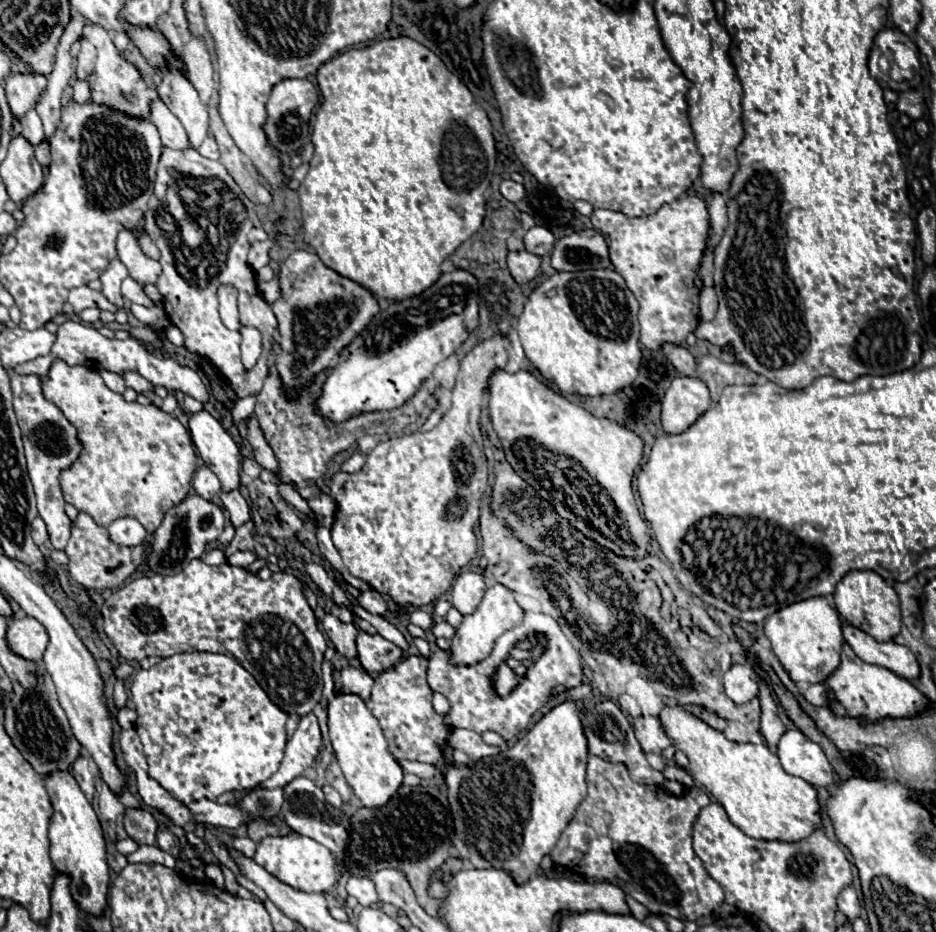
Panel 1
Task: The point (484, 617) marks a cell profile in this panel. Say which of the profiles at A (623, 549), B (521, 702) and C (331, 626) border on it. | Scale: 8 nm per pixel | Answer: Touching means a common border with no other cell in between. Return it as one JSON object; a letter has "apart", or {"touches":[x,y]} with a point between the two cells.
{"A":"apart","B":{"touches":[487,655]},"C":"apart"}

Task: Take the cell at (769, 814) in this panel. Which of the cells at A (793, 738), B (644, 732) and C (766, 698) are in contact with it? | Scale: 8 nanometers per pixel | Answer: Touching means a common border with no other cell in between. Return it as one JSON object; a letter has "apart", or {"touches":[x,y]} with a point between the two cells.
{"A":{"touches":[792,774]},"B":{"touches":[663,730]},"C":{"touches":[767,745]}}

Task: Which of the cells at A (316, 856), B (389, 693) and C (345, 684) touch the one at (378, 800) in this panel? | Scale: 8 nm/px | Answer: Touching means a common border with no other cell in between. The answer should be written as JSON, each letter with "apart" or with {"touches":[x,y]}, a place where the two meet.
{"A":"apart","B":{"touches":[381,730]},"C":{"touches":[354,693]}}

